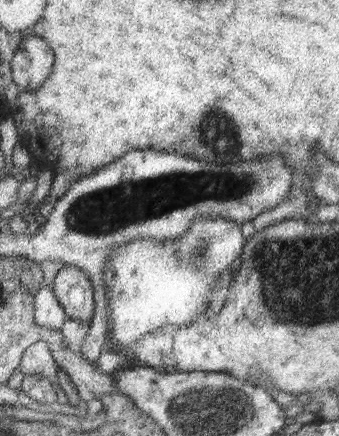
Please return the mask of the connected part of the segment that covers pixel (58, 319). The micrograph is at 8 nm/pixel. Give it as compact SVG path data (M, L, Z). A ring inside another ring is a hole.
M51 285L41 286L35 304L35 321L44 328L60 331L70 318Z

